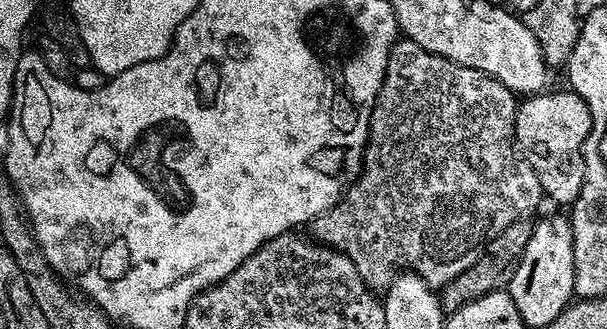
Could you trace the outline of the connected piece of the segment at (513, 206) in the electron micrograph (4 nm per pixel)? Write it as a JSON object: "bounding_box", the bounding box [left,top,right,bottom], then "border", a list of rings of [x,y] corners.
{"bounding_box":[311,39,543,290],"border":[[[398,39],[389,55],[383,86],[379,90],[373,113],[369,119],[369,143],[365,145],[361,175],[348,185],[347,191],[342,195],[339,203],[311,221],[312,235],[320,243],[327,244],[331,248],[338,248],[344,256],[351,258],[351,262],[355,262],[359,274],[370,289],[384,289],[393,279],[398,266],[408,266],[418,276],[424,278],[430,288],[439,290],[444,284],[451,282],[451,278],[463,274],[463,270],[467,270],[473,265],[475,258],[479,258],[479,254],[485,249],[486,244],[490,244],[499,234],[503,234],[503,230],[507,230],[507,226],[511,226],[511,222],[532,217],[532,212],[540,206],[541,200],[543,201],[541,183],[535,170],[531,170],[531,166],[520,154],[515,154],[513,135],[515,134],[518,103],[518,97],[507,86],[503,86],[503,82],[474,68],[464,68],[462,64],[452,64],[447,58],[423,50],[423,46],[419,46],[414,40]]]}

